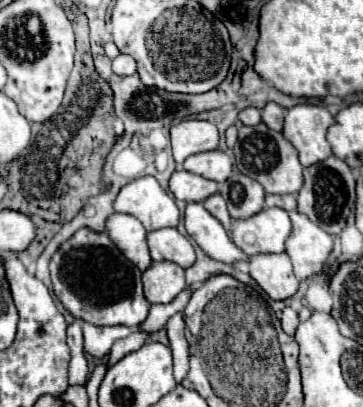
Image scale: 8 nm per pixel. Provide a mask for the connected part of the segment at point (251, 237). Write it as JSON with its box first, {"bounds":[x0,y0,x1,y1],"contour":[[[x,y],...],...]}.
{"bounds":[231,207,293,257],"contour":[[[265,207],[261,213],[249,217],[249,221],[235,221],[231,237],[251,257],[251,255],[259,255],[259,253],[283,253],[285,251],[285,241],[289,239],[291,231],[293,231],[291,229],[291,219],[289,219],[289,213],[285,209]]]}

